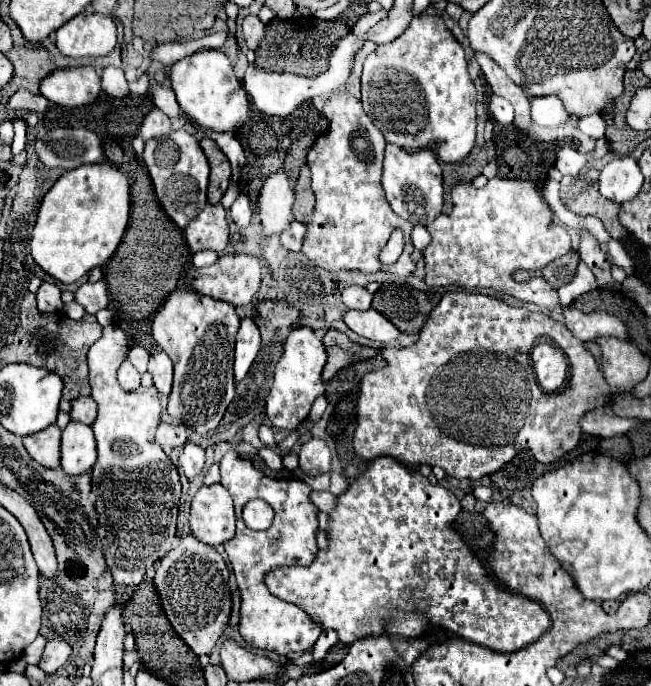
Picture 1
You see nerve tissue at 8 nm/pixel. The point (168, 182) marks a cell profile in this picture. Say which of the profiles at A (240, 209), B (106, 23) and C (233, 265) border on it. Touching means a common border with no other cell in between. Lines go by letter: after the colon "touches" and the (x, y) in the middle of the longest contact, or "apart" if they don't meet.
A: apart
B: apart
C: apart

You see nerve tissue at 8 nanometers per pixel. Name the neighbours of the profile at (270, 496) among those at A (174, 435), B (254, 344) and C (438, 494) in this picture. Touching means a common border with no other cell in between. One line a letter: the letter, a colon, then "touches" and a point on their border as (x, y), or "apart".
A: apart
B: apart
C: touches (287, 600)

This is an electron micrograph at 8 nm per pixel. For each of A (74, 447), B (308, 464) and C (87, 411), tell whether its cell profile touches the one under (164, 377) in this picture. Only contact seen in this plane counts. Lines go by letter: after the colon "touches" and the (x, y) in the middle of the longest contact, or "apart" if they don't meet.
A: apart
B: apart
C: apart

